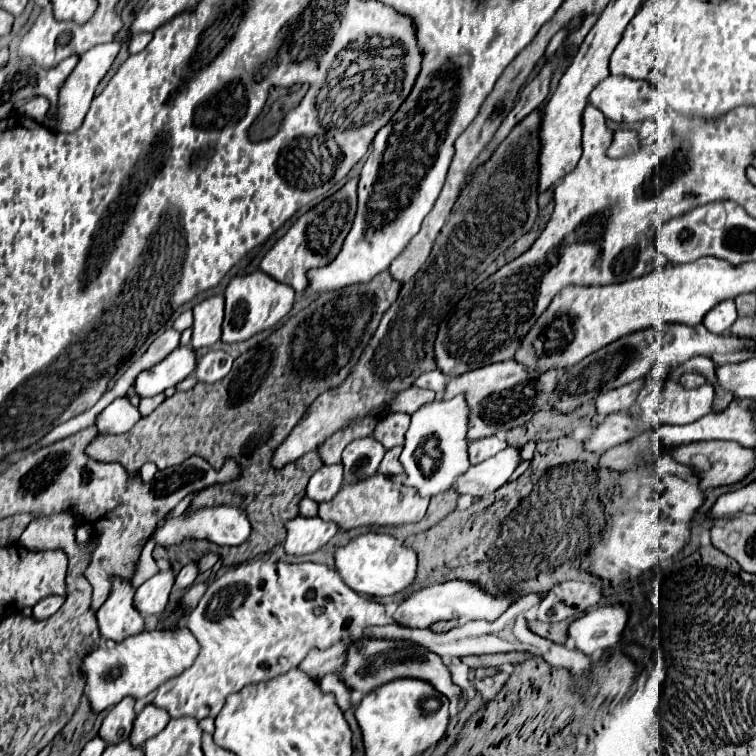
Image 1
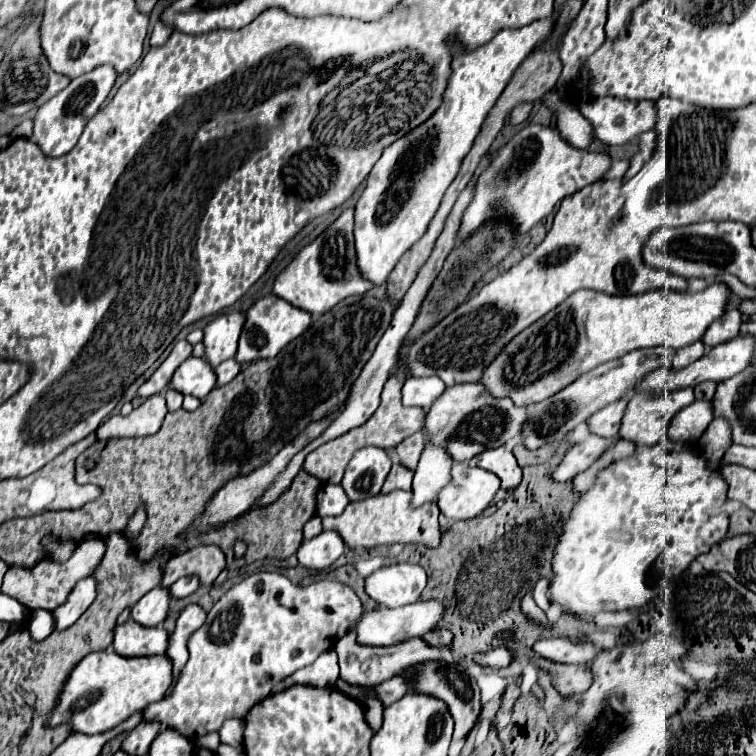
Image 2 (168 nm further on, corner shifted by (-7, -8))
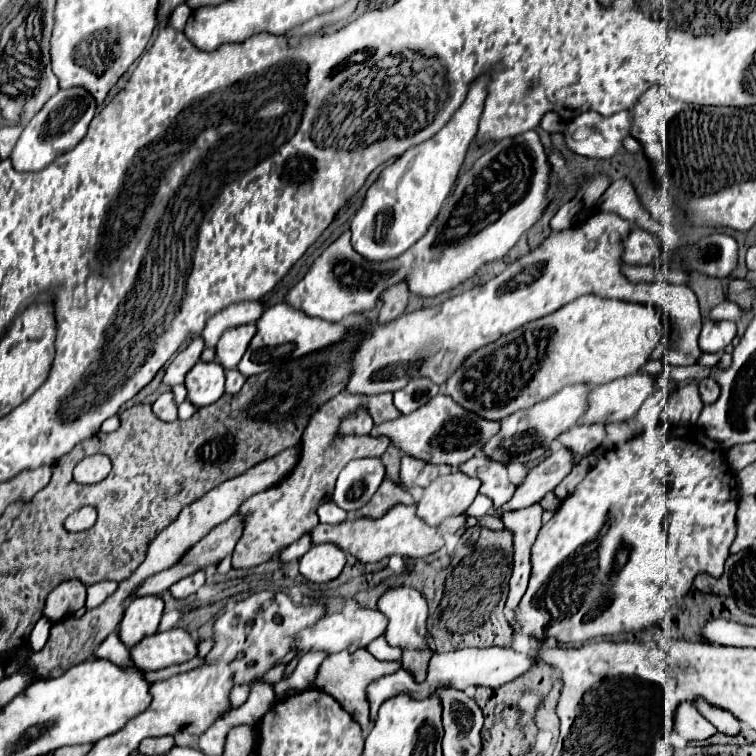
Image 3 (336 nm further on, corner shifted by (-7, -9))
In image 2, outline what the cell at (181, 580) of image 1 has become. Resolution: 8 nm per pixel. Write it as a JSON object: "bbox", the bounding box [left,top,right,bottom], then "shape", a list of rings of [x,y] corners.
{"bbox":[169,577,199,597],"shape":[[[183,577],[183,579],[175,581],[175,583],[169,587],[169,591],[171,591],[173,597],[187,597],[187,595],[191,595],[197,587],[199,587],[199,579],[195,579],[195,577]]]}

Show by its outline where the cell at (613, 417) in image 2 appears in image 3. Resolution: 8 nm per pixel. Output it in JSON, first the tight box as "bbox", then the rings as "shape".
{"bbox":[557,424,605,454],"shape":[[[591,424],[569,428],[557,438],[557,442],[573,454],[587,454],[595,450],[603,438],[605,438],[605,424]]]}

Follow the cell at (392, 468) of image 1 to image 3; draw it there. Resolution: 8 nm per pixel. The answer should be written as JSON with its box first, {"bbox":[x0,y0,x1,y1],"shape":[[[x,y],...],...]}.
{"bbox":[353,480,413,518],"shape":[[[383,480],[383,484],[379,486],[379,490],[373,494],[373,498],[359,508],[353,516],[355,518],[381,518],[383,514],[387,514],[387,510],[395,504],[411,504],[413,498],[397,484]]]}

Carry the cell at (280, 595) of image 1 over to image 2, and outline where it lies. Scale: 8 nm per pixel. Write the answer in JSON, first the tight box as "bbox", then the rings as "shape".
{"bbox":[145,571,363,741],"shape":[[[269,571],[253,573],[253,575],[249,575],[247,579],[243,579],[241,583],[233,585],[231,589],[227,589],[227,591],[223,593],[223,597],[221,597],[221,599],[211,607],[211,611],[207,613],[205,623],[203,623],[197,631],[193,631],[193,635],[189,637],[189,653],[191,653],[191,657],[189,657],[187,665],[183,667],[183,671],[179,673],[173,691],[171,691],[165,699],[161,699],[161,701],[149,705],[149,707],[145,709],[145,719],[147,719],[147,721],[159,721],[163,727],[173,727],[173,729],[177,729],[181,735],[185,735],[189,741],[195,741],[193,737],[199,739],[199,737],[203,737],[203,735],[207,735],[207,733],[211,733],[211,731],[219,731],[221,725],[223,725],[227,719],[243,719],[245,713],[247,713],[255,703],[259,703],[261,699],[265,699],[267,695],[271,695],[273,687],[275,687],[279,681],[287,679],[287,677],[293,675],[297,669],[301,669],[301,667],[305,667],[305,665],[311,665],[321,653],[329,651],[343,635],[347,635],[349,631],[355,629],[355,623],[361,619],[361,615],[363,615],[363,605],[361,605],[359,597],[355,595],[355,591],[353,591],[349,585],[343,585],[343,583],[339,583],[339,581],[321,579],[321,581],[315,581],[315,583],[311,583],[311,585],[293,585],[293,583],[291,583],[285,575],[281,575],[281,573],[269,573]]]}

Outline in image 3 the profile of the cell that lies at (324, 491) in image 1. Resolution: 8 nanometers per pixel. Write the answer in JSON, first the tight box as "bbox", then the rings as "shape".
{"bbox":[319,502,347,524],"shape":[[[327,502],[327,504],[323,504],[321,508],[319,508],[319,520],[323,522],[323,524],[341,524],[343,520],[347,520],[347,512],[345,510],[341,510],[337,504],[333,504],[333,502]]]}

